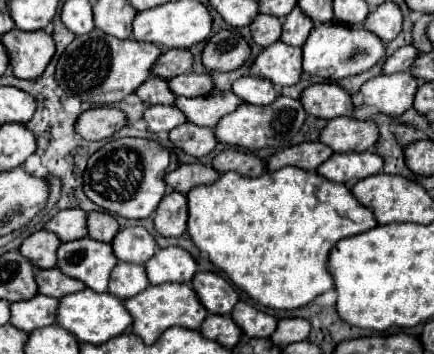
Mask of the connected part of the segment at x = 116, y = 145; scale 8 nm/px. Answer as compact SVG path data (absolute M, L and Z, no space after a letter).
M112 138L90 156L82 188L86 196L106 212L134 220L148 218L166 194L164 174L170 168L170 160L172 152L154 140Z

